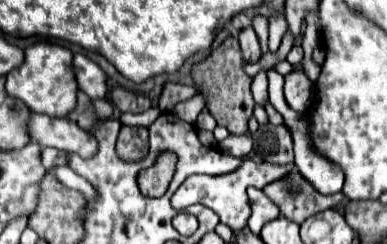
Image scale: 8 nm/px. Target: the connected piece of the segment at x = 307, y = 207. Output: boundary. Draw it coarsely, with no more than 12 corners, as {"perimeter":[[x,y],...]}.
{"perimeter":[[289,174],[263,192],[297,224],[343,196],[321,194]]}

